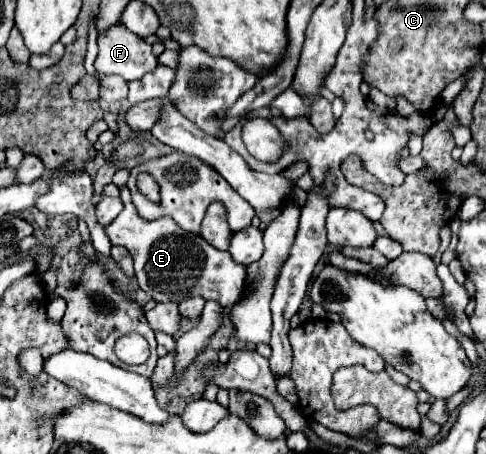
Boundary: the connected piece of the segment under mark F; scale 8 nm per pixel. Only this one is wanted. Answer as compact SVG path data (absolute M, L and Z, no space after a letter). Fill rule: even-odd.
M123 24L107 28L99 36L97 44L99 54L95 60L95 70L101 76L117 74L131 82L143 78L159 66L157 58L151 54L151 44L131 34Z

